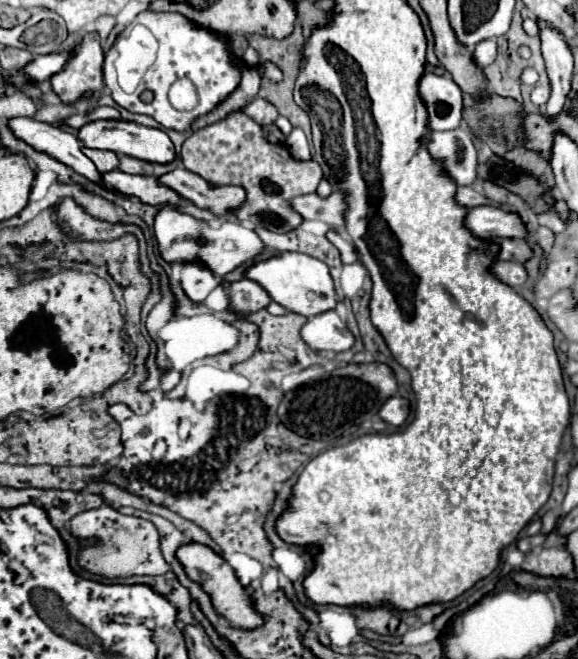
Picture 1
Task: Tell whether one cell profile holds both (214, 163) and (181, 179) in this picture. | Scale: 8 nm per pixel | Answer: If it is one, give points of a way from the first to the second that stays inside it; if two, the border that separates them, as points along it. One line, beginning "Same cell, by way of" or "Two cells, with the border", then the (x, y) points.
Two cells, with the border (181, 164), (189, 172), (202, 176), (203, 180), (210, 182), (212, 185), (218, 187), (223, 187), (224, 185), (240, 186), (244, 190)

